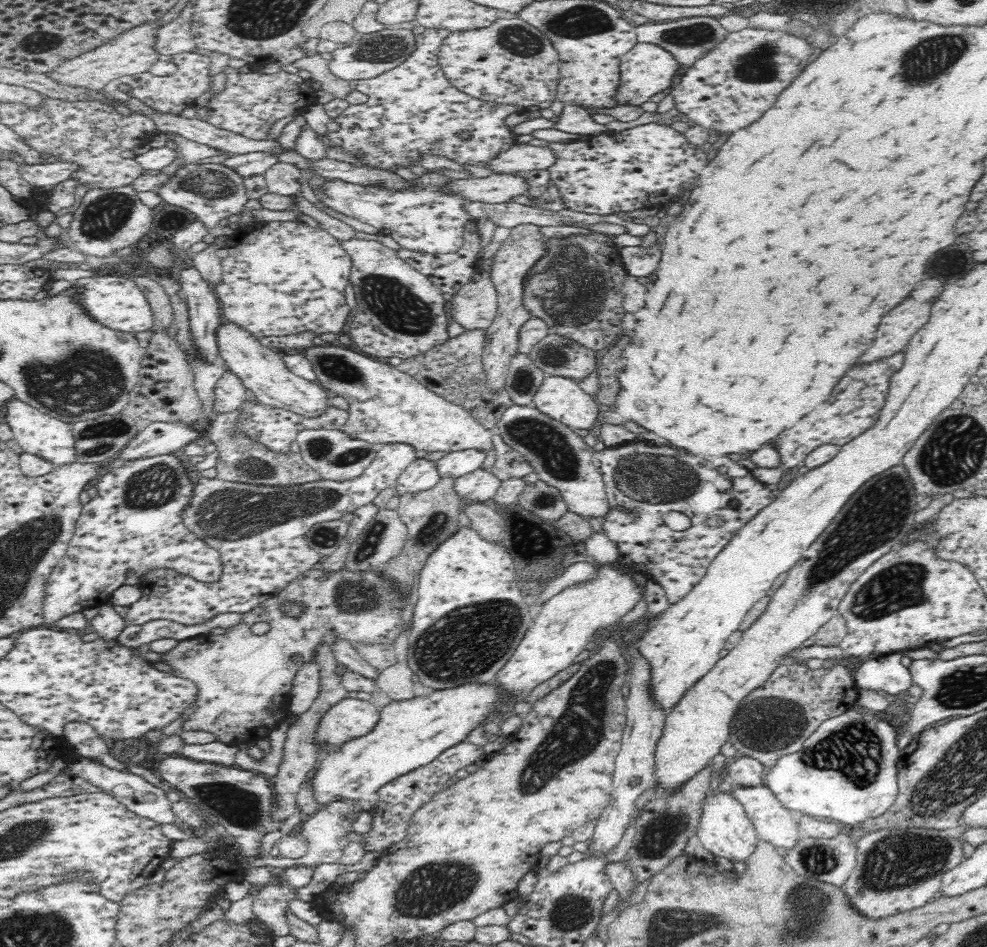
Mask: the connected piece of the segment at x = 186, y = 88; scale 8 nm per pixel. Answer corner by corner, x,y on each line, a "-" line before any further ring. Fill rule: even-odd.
192,51
180,52
180,54
172,54
169,61
176,65
176,73
170,77
157,77
150,71
140,73
139,75
124,75
120,78
111,80
104,88
104,94
108,98
118,100
122,104
126,104
130,99
138,99
146,107
152,111
161,114
170,114
179,116
184,109
192,106
194,100
210,89
208,68
210,66
209,57
-
126,84
130,86
130,92
122,92
120,86

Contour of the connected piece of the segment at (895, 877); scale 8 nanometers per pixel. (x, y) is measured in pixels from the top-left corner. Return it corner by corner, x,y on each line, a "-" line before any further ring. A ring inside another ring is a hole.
896,827
881,829
866,832
862,837
854,840
854,844
858,849
856,866
840,888
847,897
848,905
870,921
923,907
928,901
937,898
942,888
943,876
964,860
962,846
955,834
949,830

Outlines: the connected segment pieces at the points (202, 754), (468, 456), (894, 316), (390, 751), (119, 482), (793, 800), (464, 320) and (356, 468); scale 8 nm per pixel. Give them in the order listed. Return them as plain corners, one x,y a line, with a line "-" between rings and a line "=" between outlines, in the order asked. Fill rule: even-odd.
218,741
208,744
187,744
183,745
182,756
204,763
214,763
231,767
234,764
234,756
238,747
227,745
=
474,449
446,453
436,461
436,469
438,469
441,479
453,478
456,480
480,469
484,458
486,458
486,453
=
930,278
926,280
924,284
926,288
924,290
912,290
908,298
904,298
892,312
888,312
884,318
882,318
882,324
878,328
878,334
876,334
876,340
874,340
874,346
868,348
860,362
874,362
874,360
880,360
880,358
886,358
886,356
892,356
892,354
897,354
906,348
906,344
912,340
912,336
916,334
916,330
920,330
928,318
930,318
930,306
938,300
940,292
942,292
942,282
936,280
936,278
=
494,683
463,684
385,706
380,710
378,724
367,735
354,738
337,751
321,756
309,783
316,803
324,807
333,800
350,799
360,802
365,814
372,812
382,786
432,762
446,748
466,741
468,732
496,710
498,689
=
167,454
115,463
103,475
94,483
97,497
83,504
68,550
47,578
42,610
46,626
74,612
106,604
112,592
126,582
128,570
134,570
140,580
152,568
170,568
204,582
216,582
222,576
220,553
196,538
182,522
181,511
188,506
194,487
178,457
=
869,714
868,716
836,716
831,719
824,720
822,724
818,727
818,730
815,730
804,742
803,747
798,750
798,752
792,752
781,756
776,764
769,766
766,769
766,773
763,776
763,782
766,787
768,787
774,794
776,798
780,800
784,808
788,810
800,810
802,814
810,814
810,816
816,816
816,818
821,818
824,820
836,820
836,822
844,822
841,824
845,828
850,828
846,824
858,824
858,822
864,822
867,819
876,818
880,814
884,814
896,800
896,794
898,794
898,774
899,774
899,765
896,766
899,762
898,756
900,756
900,751
896,746
896,736
898,736
898,728
891,725
889,720
879,719
874,717
874,714
-
814,760
842,760
844,764
842,766
834,766
834,768
818,768
818,764
812,764
=
481,270
452,294
448,315
450,321
457,322
466,331
486,330
496,316
497,306
497,292
490,273
=
306,429
301,430
295,438
301,457
319,474
321,479
330,481
344,481
357,478
364,473
364,469
376,458
371,442
358,440
348,436
343,429

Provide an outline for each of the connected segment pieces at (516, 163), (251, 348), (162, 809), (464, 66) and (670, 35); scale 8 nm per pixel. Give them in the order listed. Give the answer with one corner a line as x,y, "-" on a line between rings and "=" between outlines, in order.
518,143
512,149
498,153
486,166
494,173
512,174
547,170
554,164
554,155
547,147
=
225,320
220,321
216,328
216,339
219,355
224,359
227,371
238,376
244,387
250,388
260,403
292,411
308,418
321,416
326,411
328,397
331,394
318,382
308,381
294,375
285,366
281,354
262,345
260,339
251,332
=
73,754
68,758
68,768
72,775
83,778
90,784
107,792
116,800
119,800
128,810
136,813
141,818
154,820
158,824
174,824
179,822
174,811
170,809
170,800
166,797
165,790
152,785
146,779
136,776
128,771
120,771
116,768
108,768
102,763
86,758
82,755
=
516,15
500,18
486,28
450,32
440,45
437,55
446,79
468,96
497,105
512,105
520,110
531,106
550,108
552,102
557,100
561,67
558,51
541,30
=
694,16
666,22
648,22
635,26
637,42
655,44
672,54
680,64
691,67
697,60
704,58
713,48
716,48
729,33
717,17

